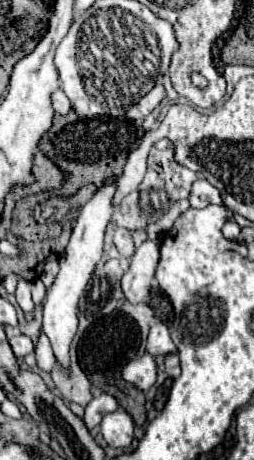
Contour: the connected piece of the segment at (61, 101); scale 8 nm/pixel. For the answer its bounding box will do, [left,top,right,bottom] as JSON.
[52,89,70,115]

